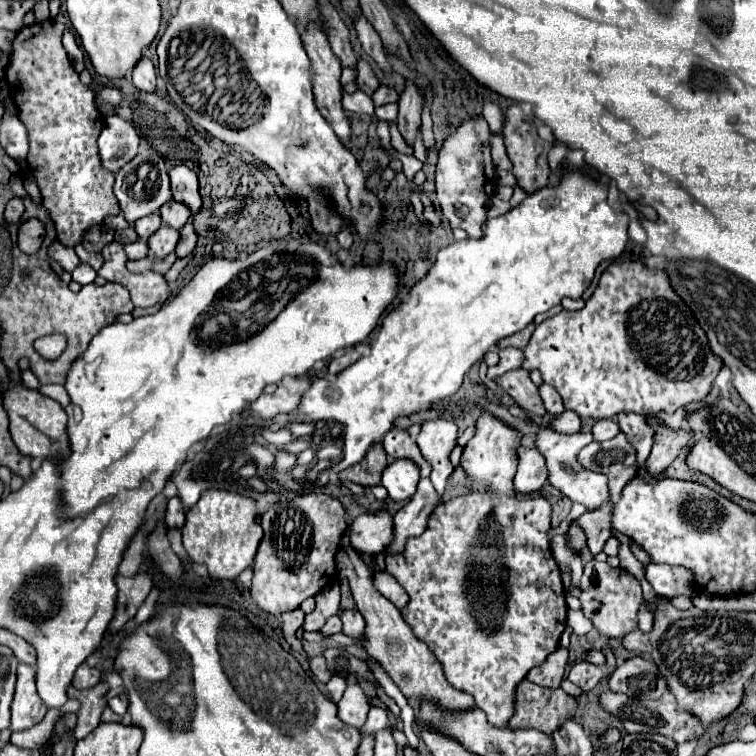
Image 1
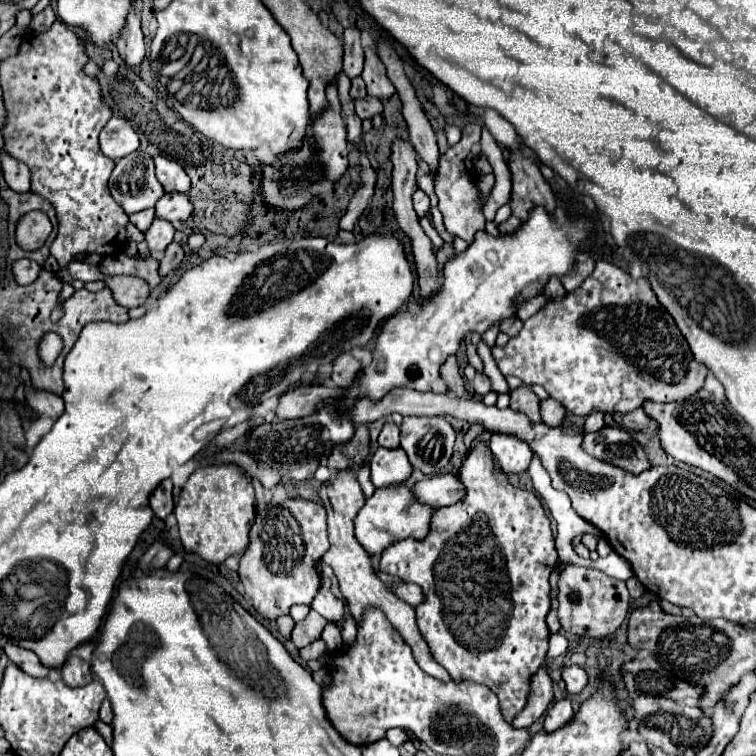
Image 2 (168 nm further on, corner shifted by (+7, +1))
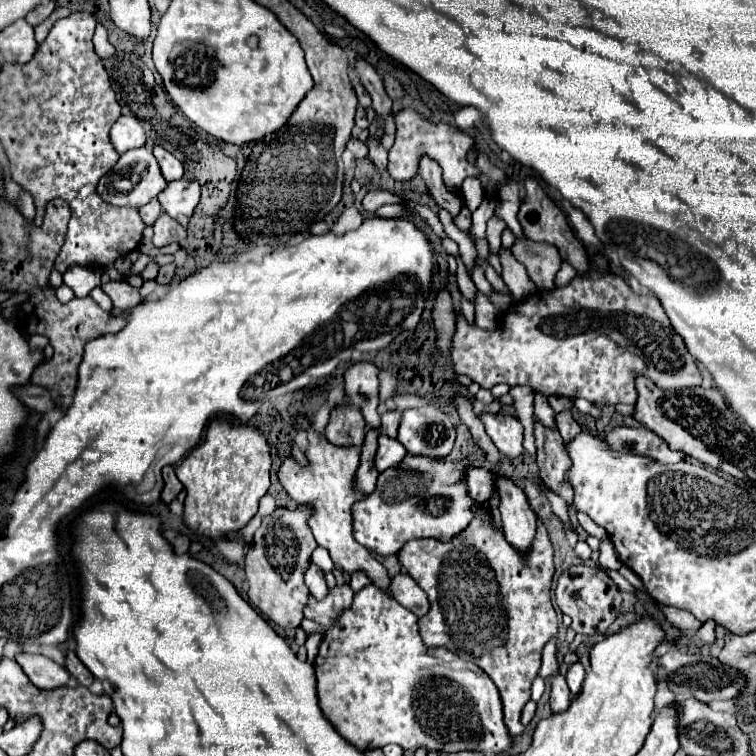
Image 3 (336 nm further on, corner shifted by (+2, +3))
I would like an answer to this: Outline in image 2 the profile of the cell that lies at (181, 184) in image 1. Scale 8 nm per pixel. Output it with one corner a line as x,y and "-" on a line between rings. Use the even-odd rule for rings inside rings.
154,157
154,163
156,163
156,179
164,187
164,191
186,193
190,189
190,177
186,175
180,163
166,157

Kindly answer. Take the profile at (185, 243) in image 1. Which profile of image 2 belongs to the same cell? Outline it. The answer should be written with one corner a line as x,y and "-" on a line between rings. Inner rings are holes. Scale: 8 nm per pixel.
176,241
170,243
170,245
166,247
166,251
164,251
164,257
160,259
160,267
158,267
160,277
164,277
164,275
168,275
172,269
176,269
176,267
180,265
182,257
184,257
184,249
182,249
182,245
176,243

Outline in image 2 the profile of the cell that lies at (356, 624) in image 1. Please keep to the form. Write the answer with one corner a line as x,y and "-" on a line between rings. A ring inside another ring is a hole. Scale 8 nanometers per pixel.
320,587
316,597
312,599
312,605
310,605
314,611
318,611
322,617
330,619
330,621
342,621
344,619
344,601
334,597
332,591

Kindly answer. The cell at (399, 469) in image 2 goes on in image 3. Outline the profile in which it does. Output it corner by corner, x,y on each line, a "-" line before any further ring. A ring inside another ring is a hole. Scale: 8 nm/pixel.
387,435
379,437
379,449
375,455
375,467
377,471
385,471
389,467
395,467
395,463
401,463
407,455
407,449
397,441
397,439
389,439

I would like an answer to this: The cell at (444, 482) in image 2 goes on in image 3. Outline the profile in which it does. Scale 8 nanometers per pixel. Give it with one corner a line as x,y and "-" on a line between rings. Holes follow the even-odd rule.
467,469
465,471
465,487
467,487
467,495
471,495
473,501
489,501
493,495
493,481
495,481
495,473
487,471
487,469

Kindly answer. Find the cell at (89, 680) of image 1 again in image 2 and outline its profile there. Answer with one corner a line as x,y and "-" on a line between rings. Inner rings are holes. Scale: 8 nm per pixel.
70,655
64,665
62,665
62,677
64,677
64,683
68,687
84,687
92,681
92,673
90,673
90,665
86,661
82,661
80,657
76,655

